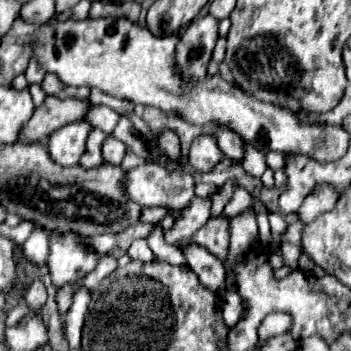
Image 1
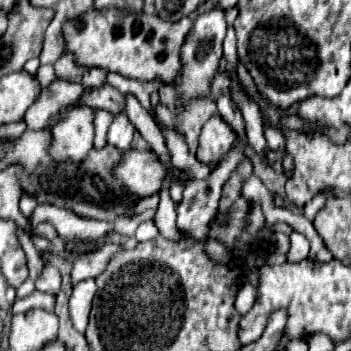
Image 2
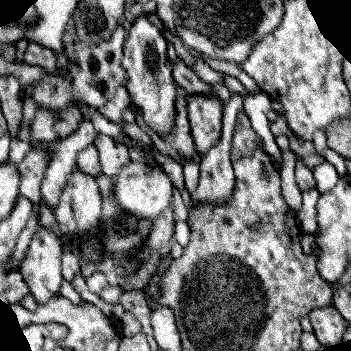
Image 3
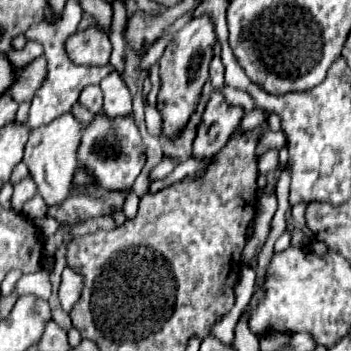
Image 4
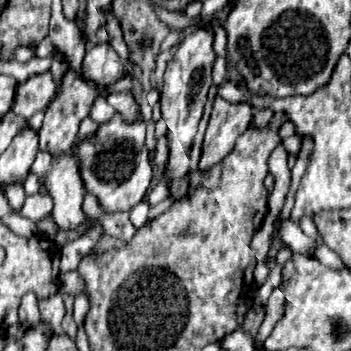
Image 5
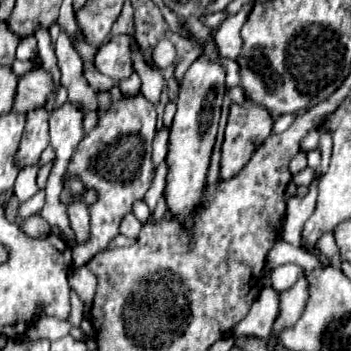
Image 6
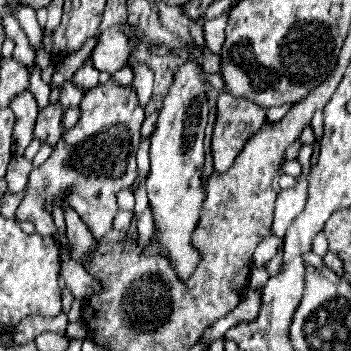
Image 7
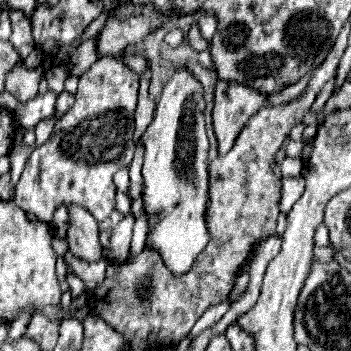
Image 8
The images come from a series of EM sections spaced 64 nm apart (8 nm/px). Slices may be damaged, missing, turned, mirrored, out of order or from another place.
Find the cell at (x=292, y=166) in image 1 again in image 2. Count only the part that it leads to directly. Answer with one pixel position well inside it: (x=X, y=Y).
(x=321, y=167)

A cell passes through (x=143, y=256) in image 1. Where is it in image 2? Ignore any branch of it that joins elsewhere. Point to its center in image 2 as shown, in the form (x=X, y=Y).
(x=147, y=231)

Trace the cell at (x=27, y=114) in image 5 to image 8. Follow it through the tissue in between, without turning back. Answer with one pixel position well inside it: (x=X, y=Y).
(x=0, y=58)

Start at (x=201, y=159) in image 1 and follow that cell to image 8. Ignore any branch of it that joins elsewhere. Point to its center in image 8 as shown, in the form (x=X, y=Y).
(x=235, y=103)

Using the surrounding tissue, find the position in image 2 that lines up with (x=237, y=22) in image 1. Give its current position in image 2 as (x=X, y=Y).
(x=247, y=10)

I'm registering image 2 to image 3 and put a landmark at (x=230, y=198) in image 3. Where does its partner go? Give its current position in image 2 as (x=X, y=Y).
(x=202, y=219)

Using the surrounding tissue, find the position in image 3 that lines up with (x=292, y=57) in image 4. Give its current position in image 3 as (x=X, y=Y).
(x=238, y=19)

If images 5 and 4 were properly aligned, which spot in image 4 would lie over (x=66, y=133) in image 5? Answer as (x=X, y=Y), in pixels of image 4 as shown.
(x=56, y=113)

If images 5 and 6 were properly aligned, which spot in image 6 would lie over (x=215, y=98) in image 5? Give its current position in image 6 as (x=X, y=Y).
(x=230, y=109)

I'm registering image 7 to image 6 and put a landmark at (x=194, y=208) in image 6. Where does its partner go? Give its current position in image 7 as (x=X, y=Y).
(x=182, y=203)

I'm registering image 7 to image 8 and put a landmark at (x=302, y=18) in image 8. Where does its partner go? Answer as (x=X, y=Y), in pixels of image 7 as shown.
(x=304, y=32)

